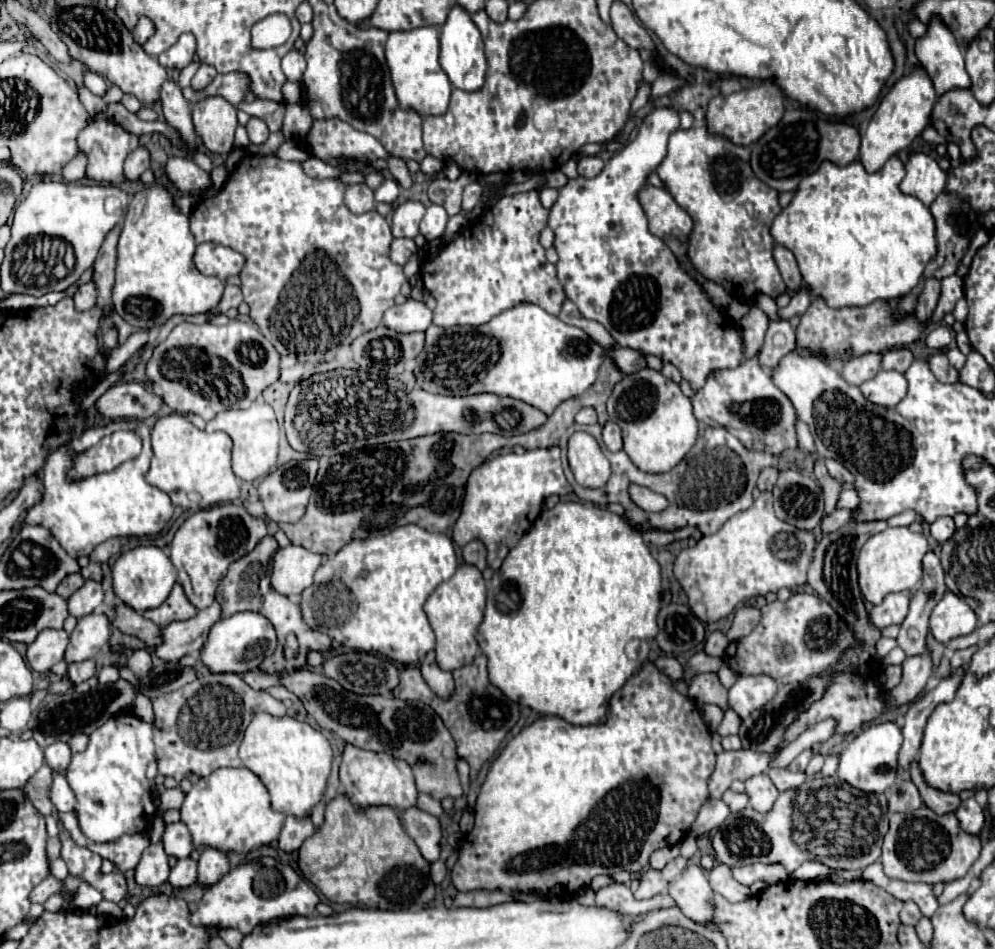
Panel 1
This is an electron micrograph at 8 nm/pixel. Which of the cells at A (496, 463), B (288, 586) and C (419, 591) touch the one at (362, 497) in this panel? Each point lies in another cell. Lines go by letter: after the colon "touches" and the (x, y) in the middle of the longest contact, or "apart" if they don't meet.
A: touches (464, 487)
B: touches (308, 549)
C: touches (386, 534)

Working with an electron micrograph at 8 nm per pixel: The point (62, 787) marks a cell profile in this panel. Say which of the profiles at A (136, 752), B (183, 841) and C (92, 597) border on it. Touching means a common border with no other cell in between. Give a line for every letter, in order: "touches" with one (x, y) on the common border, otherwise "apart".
A: touches (71, 790)
B: apart
C: apart

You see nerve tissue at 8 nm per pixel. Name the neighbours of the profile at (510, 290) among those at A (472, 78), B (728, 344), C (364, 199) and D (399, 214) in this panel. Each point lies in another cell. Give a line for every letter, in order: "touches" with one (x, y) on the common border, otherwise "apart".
A: apart
B: touches (560, 282)
C: apart
D: apart

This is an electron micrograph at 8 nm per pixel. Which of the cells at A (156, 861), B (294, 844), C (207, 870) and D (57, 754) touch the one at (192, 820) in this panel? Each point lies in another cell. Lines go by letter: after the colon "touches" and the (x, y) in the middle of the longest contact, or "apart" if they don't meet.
A: apart
B: touches (280, 828)
C: touches (215, 848)
D: apart

